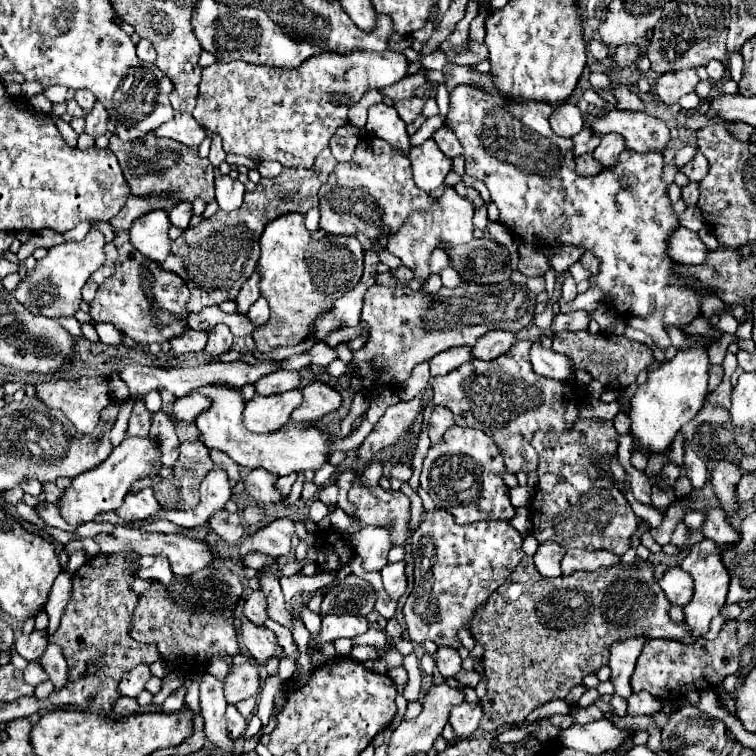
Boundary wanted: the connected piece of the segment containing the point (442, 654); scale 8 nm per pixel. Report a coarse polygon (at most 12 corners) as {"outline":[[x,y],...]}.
{"outline":[[439,648],[435,662],[443,678],[461,670],[461,658],[453,648]]}

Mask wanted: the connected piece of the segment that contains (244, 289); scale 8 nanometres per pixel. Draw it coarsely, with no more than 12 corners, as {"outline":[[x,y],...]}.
{"outline":[[259,270],[247,278],[241,286],[239,312],[247,314],[249,306],[261,296],[259,294]]}

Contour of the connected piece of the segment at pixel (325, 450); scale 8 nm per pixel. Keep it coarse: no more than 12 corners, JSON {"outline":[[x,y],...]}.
{"outline":[[203,386],[205,446],[275,476],[317,472],[335,436],[291,424],[267,436],[241,424],[237,390]]}

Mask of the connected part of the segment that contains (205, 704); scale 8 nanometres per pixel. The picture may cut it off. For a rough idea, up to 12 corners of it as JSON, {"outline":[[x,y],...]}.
{"outline":[[201,676],[205,734],[223,752],[233,752],[225,724],[225,680]]}

